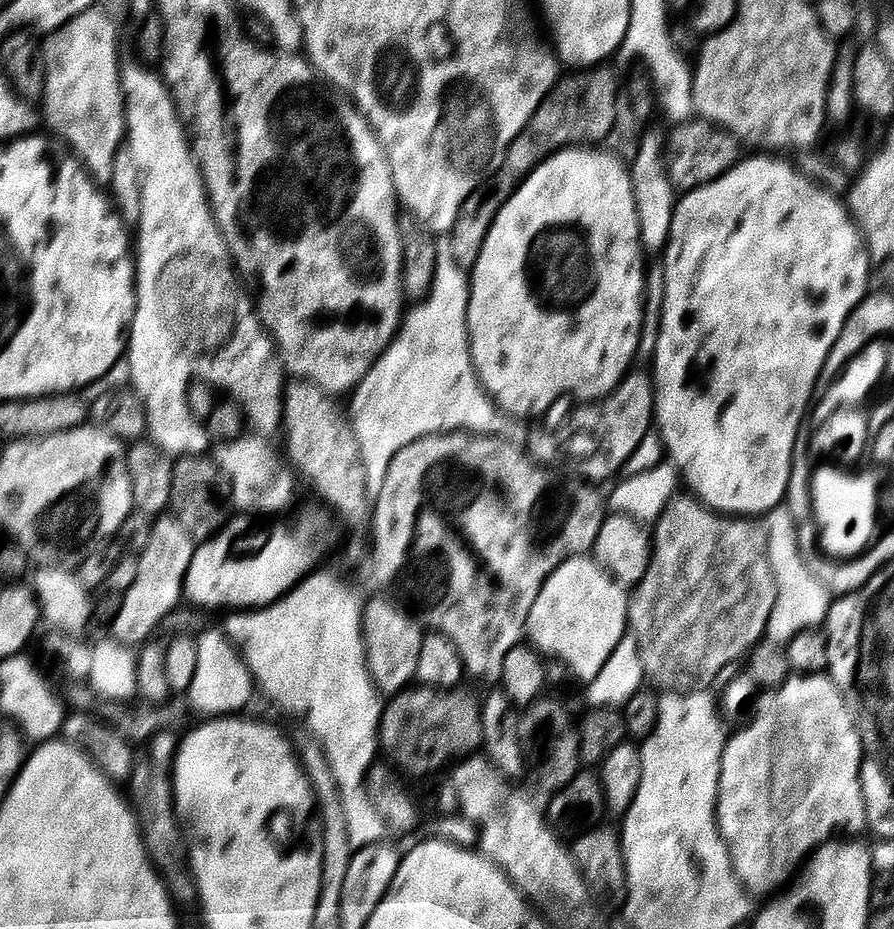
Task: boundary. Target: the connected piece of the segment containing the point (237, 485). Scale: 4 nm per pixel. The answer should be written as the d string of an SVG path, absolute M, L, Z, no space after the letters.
M244 434L235 440L220 442L215 445L216 452L215 463L219 471L232 483L232 500L244 512L276 512L272 514L284 514L292 504L292 499L296 496L296 484L292 481L294 472L283 459L280 460L277 454L272 450L271 443L267 439L261 439L255 434Z

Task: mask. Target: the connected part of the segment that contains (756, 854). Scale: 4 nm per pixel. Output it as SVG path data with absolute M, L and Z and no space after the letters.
M794 674L788 678L786 683L777 688L767 689L762 695L764 696L761 699L757 699L754 715L741 727L744 729L734 733L733 736L731 733L724 745L724 757L720 763L720 789L716 799L716 821L720 827L720 837L724 839L724 845L728 847L728 853L732 859L732 869L736 871L736 877L753 897L768 898L779 893L782 886L787 885L797 875L798 869L811 857L812 853L835 837L832 836L835 832L865 831L868 819L860 780L861 766L866 759L866 753L864 753L862 736L844 698L845 693L839 684L826 674Z

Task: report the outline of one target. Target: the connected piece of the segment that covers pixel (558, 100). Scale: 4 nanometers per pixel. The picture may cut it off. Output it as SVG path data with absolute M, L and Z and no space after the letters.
M608 66L580 70L569 80L563 80L553 87L527 126L516 135L487 181L474 189L470 198L466 198L458 214L458 222L454 222L450 233L452 256L458 267L471 270L476 265L494 218L539 164L555 157L560 152L559 148L568 148L571 144L596 144L611 134L616 124L616 76Z

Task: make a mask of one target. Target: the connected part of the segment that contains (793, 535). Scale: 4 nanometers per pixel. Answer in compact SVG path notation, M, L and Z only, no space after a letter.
M787 503L779 504L774 510L766 513L768 558L776 576L777 586L777 601L774 602L773 613L770 614L766 636L775 644L785 646L800 632L819 629L827 621L828 612L834 603L825 581L819 580L808 569L808 564L800 553L800 536L796 533L796 520L797 513L793 512Z

